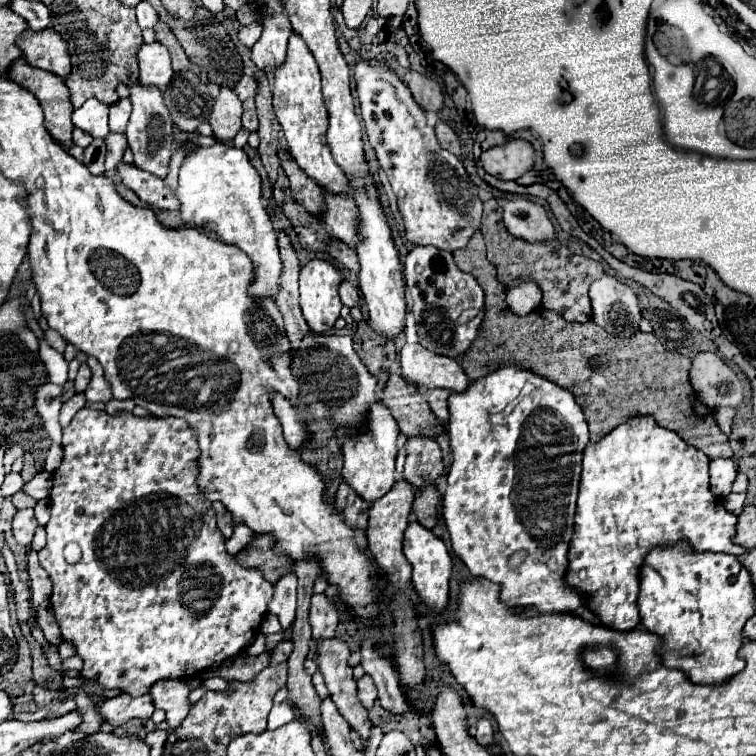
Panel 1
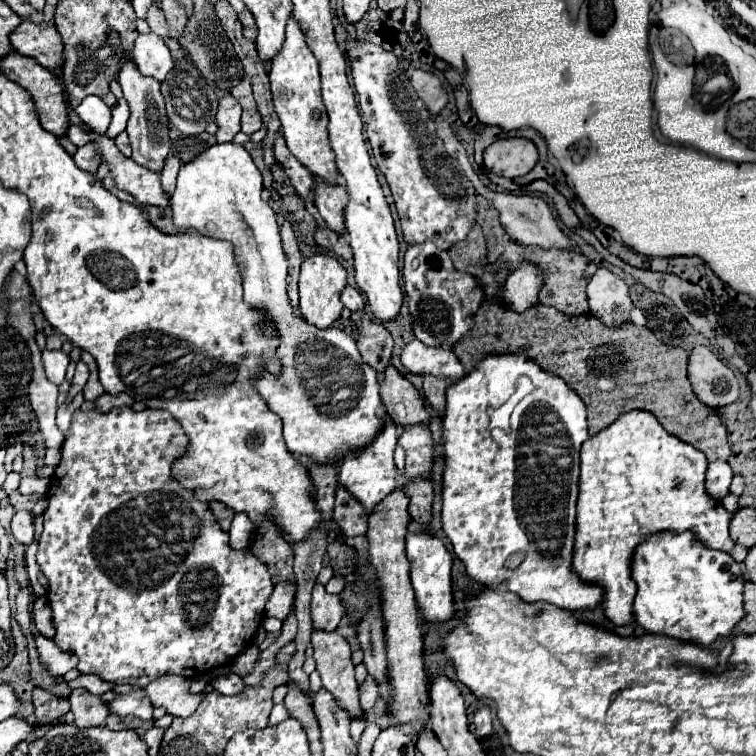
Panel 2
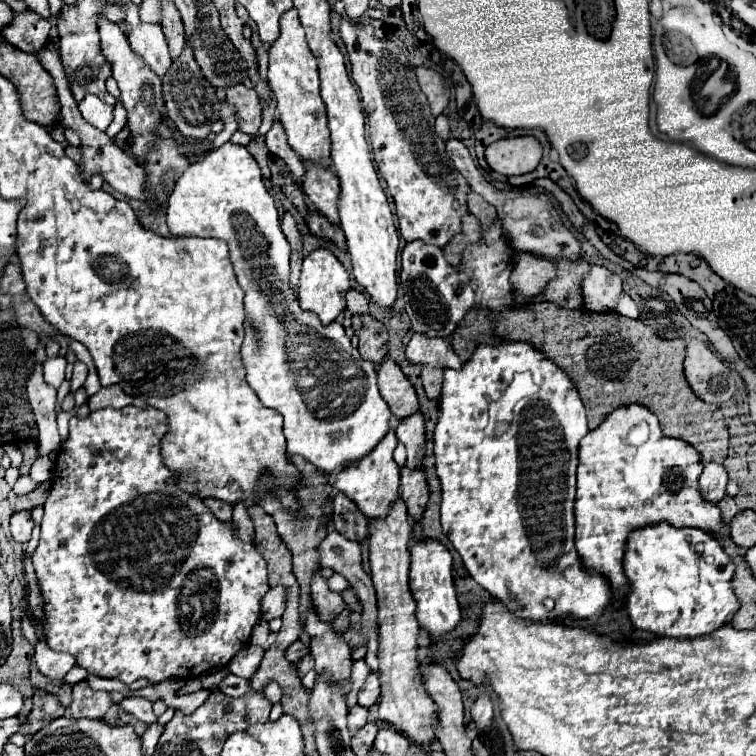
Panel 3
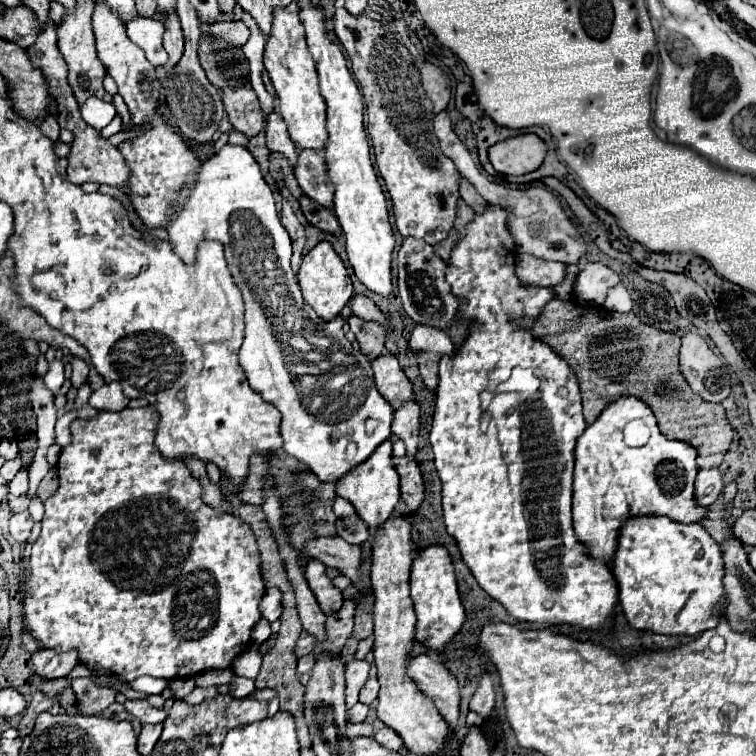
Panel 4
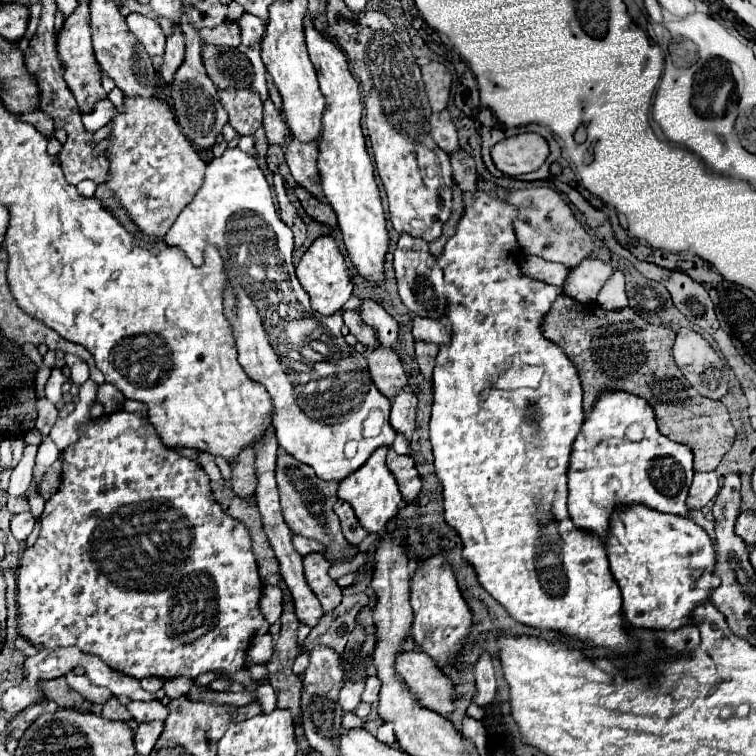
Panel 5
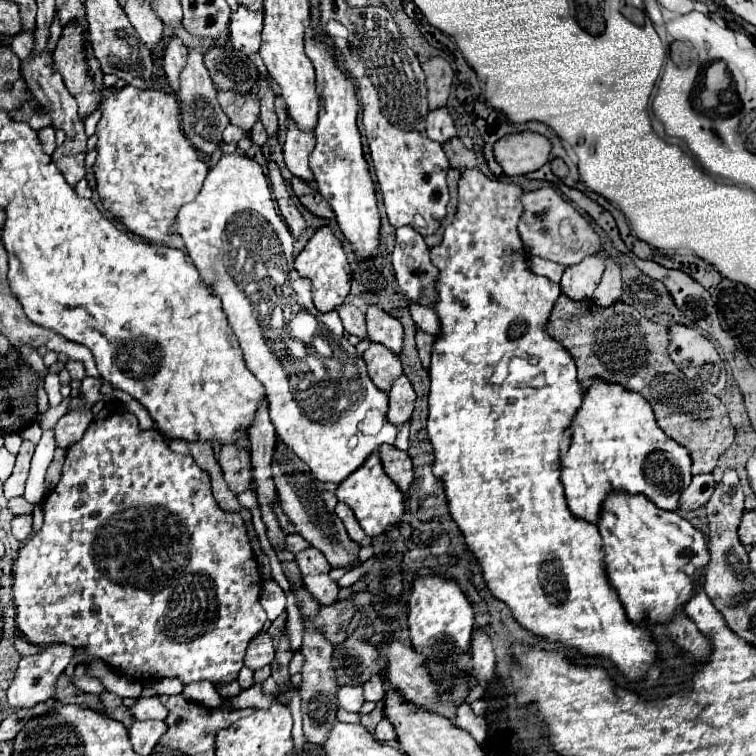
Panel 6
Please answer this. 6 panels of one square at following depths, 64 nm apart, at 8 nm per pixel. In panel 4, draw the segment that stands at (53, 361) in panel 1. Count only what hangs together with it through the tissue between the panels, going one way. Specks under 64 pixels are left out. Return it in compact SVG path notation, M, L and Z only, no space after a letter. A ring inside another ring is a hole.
M54 360L48 364L48 372L44 374L44 382L52 392L58 392L64 384L64 364L62 360Z

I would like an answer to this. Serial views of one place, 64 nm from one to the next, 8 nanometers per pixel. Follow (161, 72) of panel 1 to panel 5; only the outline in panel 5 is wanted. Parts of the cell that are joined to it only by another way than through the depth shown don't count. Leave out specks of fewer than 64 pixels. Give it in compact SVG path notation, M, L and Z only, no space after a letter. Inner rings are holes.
M130 14L126 18L126 24L130 32L138 38L138 42L146 48L150 58L162 58L164 56L164 32L156 20L148 20L142 14Z

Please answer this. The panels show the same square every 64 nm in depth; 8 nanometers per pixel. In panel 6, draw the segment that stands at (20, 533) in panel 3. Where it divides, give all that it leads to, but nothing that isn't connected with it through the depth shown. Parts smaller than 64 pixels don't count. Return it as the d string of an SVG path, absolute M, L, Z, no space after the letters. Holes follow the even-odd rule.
M24 514L24 516L16 516L12 520L12 534L16 540L26 540L32 532L32 516L30 514Z

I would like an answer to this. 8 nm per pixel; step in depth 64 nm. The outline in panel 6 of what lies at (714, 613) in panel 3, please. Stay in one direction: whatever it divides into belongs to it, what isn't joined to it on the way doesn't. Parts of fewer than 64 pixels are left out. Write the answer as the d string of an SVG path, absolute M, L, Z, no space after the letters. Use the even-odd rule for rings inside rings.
M614 492L606 498L598 530L604 540L608 580L618 592L628 620L634 624L644 620L648 624L674 620L676 610L686 606L696 592L694 582L698 578L688 578L686 566L698 568L698 574L702 576L702 570L710 560L706 536L680 514L658 510L646 496L622 492Z

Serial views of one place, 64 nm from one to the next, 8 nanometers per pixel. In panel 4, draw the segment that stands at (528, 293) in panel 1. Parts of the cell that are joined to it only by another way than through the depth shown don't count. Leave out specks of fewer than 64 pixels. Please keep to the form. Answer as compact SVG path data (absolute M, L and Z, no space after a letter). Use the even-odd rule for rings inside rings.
M520 254L516 262L516 276L524 286L556 286L564 278L564 264L546 262L530 254Z

